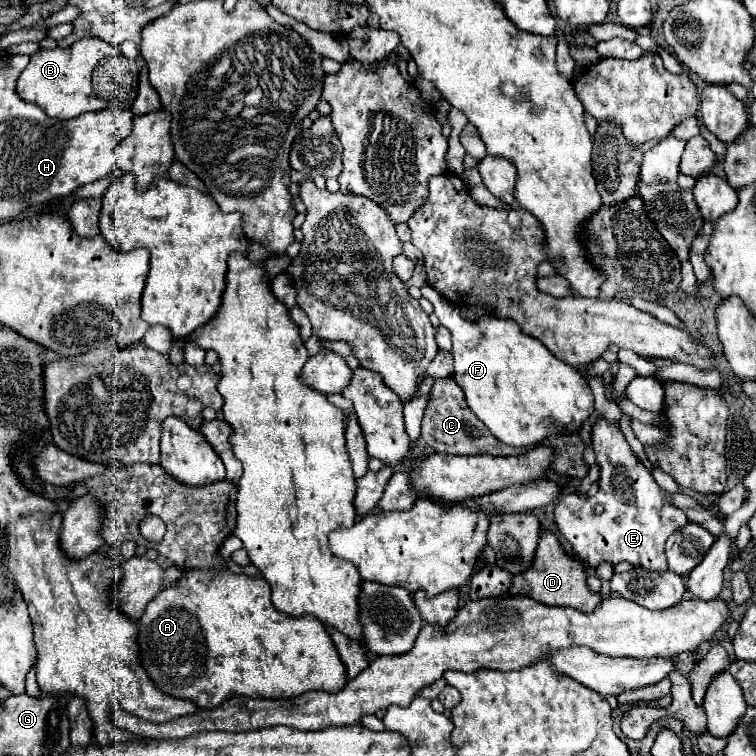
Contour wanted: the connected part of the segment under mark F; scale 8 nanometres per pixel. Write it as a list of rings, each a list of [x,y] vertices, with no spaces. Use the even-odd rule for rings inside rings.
[[[422,286],[422,296],[434,304],[434,314],[440,324],[446,326],[452,334],[452,356],[454,356],[454,380],[462,386],[470,410],[490,428],[490,432],[508,446],[530,446],[540,442],[550,434],[570,434],[576,432],[582,422],[594,412],[594,394],[580,374],[578,368],[558,360],[540,340],[524,334],[518,324],[510,318],[482,316],[476,322],[468,322],[458,314],[458,304],[438,296],[430,286]]]

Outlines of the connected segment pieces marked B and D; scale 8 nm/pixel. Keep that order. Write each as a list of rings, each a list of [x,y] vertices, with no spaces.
[[[84,38],[70,48],[40,48],[30,56],[28,68],[18,78],[18,96],[38,104],[48,116],[72,120],[86,112],[118,106],[130,108],[138,94],[138,64],[100,38]]]
[[[542,532],[538,550],[536,550],[536,558],[534,558],[534,568],[530,568],[530,572],[522,572],[522,576],[514,576],[510,594],[512,596],[530,596],[530,598],[534,598],[542,604],[550,604],[550,606],[570,606],[570,608],[576,608],[586,614],[594,612],[594,608],[598,608],[602,604],[600,594],[590,592],[586,586],[584,566],[562,550],[558,538],[552,532]]]

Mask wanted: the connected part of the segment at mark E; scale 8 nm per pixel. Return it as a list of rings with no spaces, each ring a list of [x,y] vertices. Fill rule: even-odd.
[[[596,420],[592,428],[592,448],[600,466],[596,496],[588,500],[562,496],[554,510],[554,522],[562,536],[570,542],[574,558],[592,570],[602,562],[612,566],[630,562],[632,566],[642,566],[644,570],[666,572],[664,544],[670,534],[690,524],[688,516],[670,502],[668,494],[632,454],[620,428],[614,428],[604,420]],[[594,506],[602,506],[604,512],[594,516]]]

